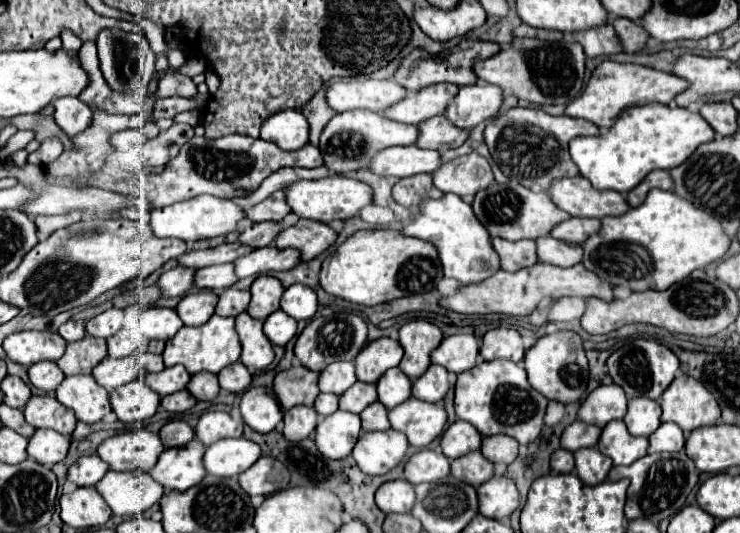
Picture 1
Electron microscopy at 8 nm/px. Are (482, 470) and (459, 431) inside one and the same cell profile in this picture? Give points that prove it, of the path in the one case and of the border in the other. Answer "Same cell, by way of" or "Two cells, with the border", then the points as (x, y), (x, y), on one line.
Two cells, with the border (451, 461), (453, 459), (463, 457), (464, 454), (471, 453), (471, 451), (480, 450)

